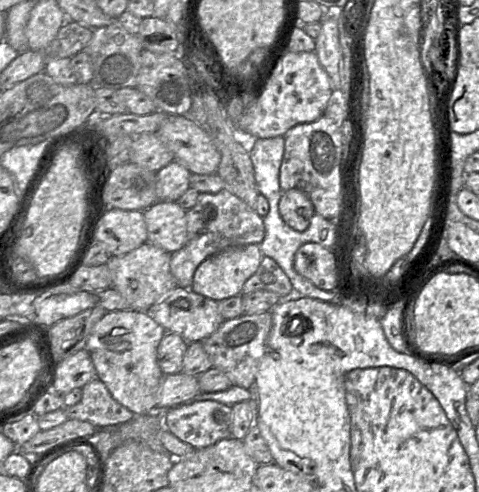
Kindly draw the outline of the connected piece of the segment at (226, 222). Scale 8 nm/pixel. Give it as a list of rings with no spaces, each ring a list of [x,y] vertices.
[[[227,189],[218,193],[199,193],[196,205],[186,211],[188,240],[183,248],[171,255],[170,270],[178,287],[191,289],[193,276],[198,266],[207,258],[229,248],[250,244],[259,245],[265,236],[263,218],[254,208],[232,194]]]

